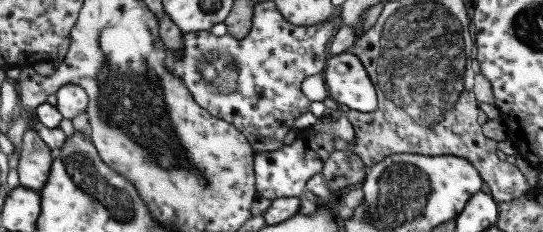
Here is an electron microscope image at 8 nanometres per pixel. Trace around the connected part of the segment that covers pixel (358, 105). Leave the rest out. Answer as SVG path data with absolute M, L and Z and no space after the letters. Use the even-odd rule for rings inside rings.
M350 50L327 59L325 69L321 75L328 97L335 101L337 105L345 105L349 110L361 114L375 111L376 91L374 86L361 66L361 62Z

